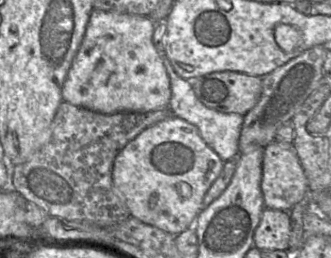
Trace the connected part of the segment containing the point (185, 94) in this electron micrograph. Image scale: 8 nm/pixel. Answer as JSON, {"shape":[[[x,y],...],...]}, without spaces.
{"shape":[[[162,55],[162,62],[170,80],[171,99],[169,109],[176,117],[187,121],[199,130],[205,143],[213,149],[223,162],[239,155],[239,138],[244,115],[237,113],[222,113],[205,106],[196,96],[192,83],[179,77],[173,70],[169,59]]]}

